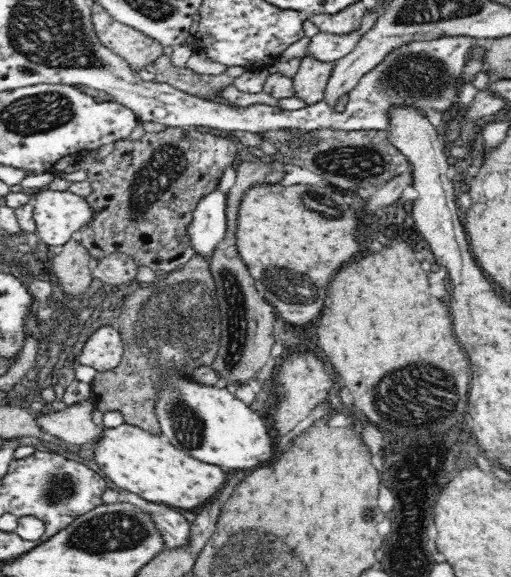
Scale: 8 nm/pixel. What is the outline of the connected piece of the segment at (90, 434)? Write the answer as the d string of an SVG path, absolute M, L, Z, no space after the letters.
M83 400L67 406L61 412L41 413L36 419L43 432L57 436L71 444L96 444L101 438L103 425L93 423L92 413L95 406L92 400Z

